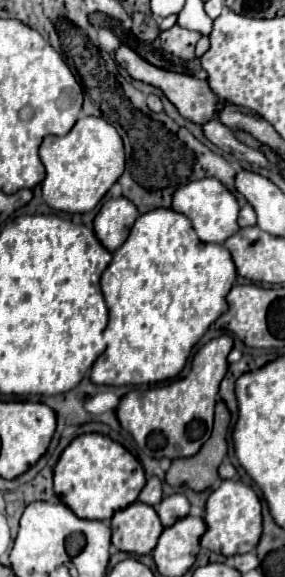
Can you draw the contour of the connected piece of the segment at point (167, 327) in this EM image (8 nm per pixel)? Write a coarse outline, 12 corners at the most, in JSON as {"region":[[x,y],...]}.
{"region":[[173,209],[101,275],[95,385],[177,377],[237,277]]}

